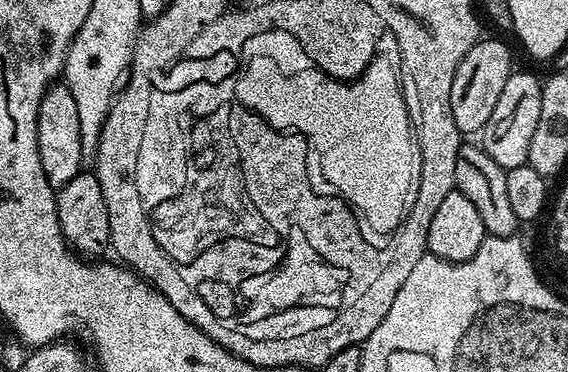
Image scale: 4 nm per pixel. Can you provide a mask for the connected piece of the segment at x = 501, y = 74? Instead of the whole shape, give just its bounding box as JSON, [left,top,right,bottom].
[452,38,512,137]

